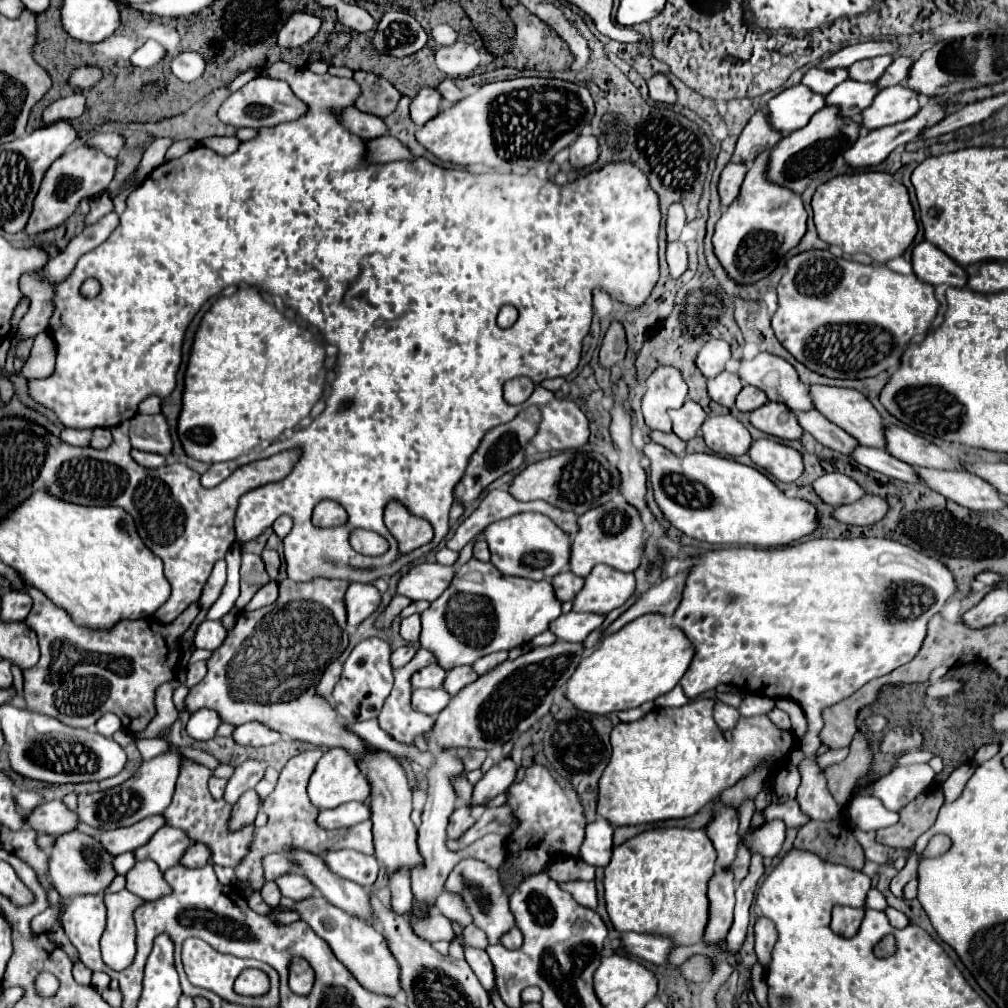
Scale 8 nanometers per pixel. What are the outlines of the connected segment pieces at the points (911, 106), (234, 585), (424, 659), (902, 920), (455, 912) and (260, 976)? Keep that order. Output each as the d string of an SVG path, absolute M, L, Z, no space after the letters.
M905 84L883 88L871 108L865 108L861 124L867 130L891 126L895 122L909 120L915 112L919 112L919 108L919 92L907 88Z
M235 542L233 548L227 552L225 562L227 562L227 584L221 592L221 596L217 598L217 602L211 606L207 618L209 620L221 620L223 614L227 614L235 600L239 598L239 554L241 554L241 546Z
M417 648L417 654L413 656L413 660L409 664L405 664L403 668L393 670L395 676L395 686L391 690L391 694L385 700L385 706L379 714L379 726L397 742L403 744L411 744L415 736L421 736L423 732L431 730L435 718L415 712L411 708L411 676L421 670L423 666L429 666L431 662L435 662L433 654L429 650Z
M887 908L885 914L887 914L891 926L895 926L895 928L905 928L905 926L909 926L909 918L907 918L903 912L899 912L899 910L895 910L895 908Z
M443 892L441 898L437 900L437 910L447 916L449 920L459 920L463 926L471 924L471 914L467 912L467 904L459 900L459 896L451 896L451 892Z
M245 970L235 980L235 990L245 996L261 996L269 990L269 978L261 970Z

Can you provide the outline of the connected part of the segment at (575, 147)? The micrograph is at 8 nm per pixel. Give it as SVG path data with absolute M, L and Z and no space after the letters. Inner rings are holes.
M581 134L571 146L569 146L569 162L573 168L583 168L589 166L597 160L599 152L597 152L597 140L593 134Z

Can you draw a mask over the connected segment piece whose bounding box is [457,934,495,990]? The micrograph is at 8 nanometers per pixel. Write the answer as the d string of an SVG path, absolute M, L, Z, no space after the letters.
M459 934L457 936L463 950L465 950L465 960L467 964L471 966L471 970L475 972L475 976L479 978L479 982L483 984L485 990L491 990L495 986L495 976L493 976L493 966L491 966L491 960L487 958L487 952L485 950L479 950L479 948L467 948L463 944L463 936Z

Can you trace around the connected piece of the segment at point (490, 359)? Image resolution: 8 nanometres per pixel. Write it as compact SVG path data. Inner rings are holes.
M275 62L271 68L267 68L267 74L271 78L285 80L295 96L303 100L309 106L309 112L293 122L285 122L273 128L261 128L257 138L249 142L241 142L239 150L229 156L219 156L207 146L195 146L187 154L183 154L177 160L163 162L159 168L155 168L143 184L133 190L127 198L127 208L121 214L121 222L115 228L115 232L95 250L83 254L79 262L75 264L73 272L65 282L59 284L57 296L55 296L55 314L51 316L51 332L57 342L57 366L55 374L45 380L29 380L29 394L39 404L51 408L57 412L63 426L71 428L113 428L137 414L137 406L143 398L157 394L161 398L171 396L171 392L177 386L177 372L181 366L181 354L183 354L183 340L185 332L199 312L199 308L213 296L221 294L225 286L246 284L257 286L259 290L279 294L283 302L293 308L303 320L309 324L315 324L327 342L335 344L339 348L339 368L337 378L333 382L331 396L327 398L327 408L321 416L317 416L311 426L301 428L293 434L293 438L285 442L271 444L261 458L269 458L273 454L279 454L283 450L295 450L299 448L301 456L293 468L293 474L287 474L279 482L265 484L263 488L255 488L241 496L237 518L235 518L235 530L237 540L249 542L257 538L265 528L273 524L281 514L291 516L293 530L285 538L285 560L287 560L287 574L295 582L307 582L315 576L327 576L327 578L345 578L353 582L371 582L381 576L391 576L399 572L405 564L411 564L415 558L423 556L425 552L433 550L449 532L447 516L449 508L453 504L453 488L463 478L465 468L469 464L469 458L479 448L483 436L499 426L501 422L513 420L523 408L529 408L531 404L537 404L543 410L543 432L537 432L531 440L531 444L537 448L537 452L551 452L551 450L569 450L579 448L589 438L589 420L583 416L583 412L573 400L570 403L561 398L555 398L553 392L547 392L539 386L545 378L555 376L569 376L581 358L581 342L589 332L591 326L591 312L593 312L593 290L603 288L613 300L627 304L631 308L641 308L647 302L647 296L659 282L659 228L661 228L661 212L659 212L659 196L651 188L647 176L643 176L641 168L635 168L635 164L603 164L599 170L589 172L587 176L579 176L573 182L565 186L557 186L553 180L537 180L535 174L519 176L519 174L471 174L467 170L457 168L441 168L437 164L431 164L423 156L415 156L411 160L391 162L391 164L363 164L363 152L365 144L359 136L353 136L347 132L341 124L337 124L337 118L331 112L337 112L339 108L353 106L355 98L359 96L359 86L355 80L347 78L335 78L331 74L317 76L309 72L307 68L289 66L285 62ZM85 278L97 278L101 282L101 294L97 298L83 298L79 294L79 286ZM501 304L513 304L519 310L519 320L503 330L495 326L497 312ZM517 376L529 376L537 388L529 400L525 400L525 406L511 406L503 400L503 384ZM397 498L403 504L409 506L409 510L415 516L427 518L435 530L435 536L429 544L409 552L401 554L397 548L397 540L389 534L389 530L383 524L383 508L385 504ZM319 500L335 500L343 504L343 508L349 514L349 520L341 528L315 528L311 524L311 512ZM353 530L373 530L381 534L389 542L389 550L383 556L363 556L357 554L351 544L349 536Z

